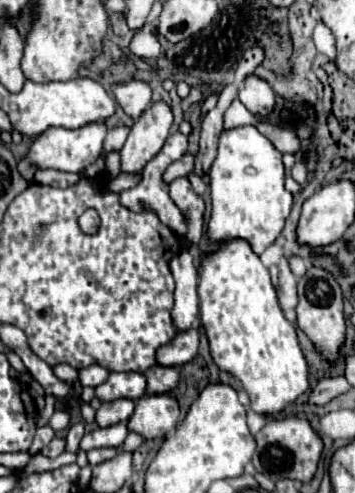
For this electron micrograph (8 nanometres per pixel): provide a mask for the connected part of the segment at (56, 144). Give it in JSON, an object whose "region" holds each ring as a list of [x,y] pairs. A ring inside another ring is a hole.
{"region":[[[101,121],[83,125],[79,129],[49,127],[31,143],[27,155],[19,161],[17,169],[19,169],[21,177],[25,177],[29,183],[33,181],[33,175],[39,169],[59,169],[59,171],[67,171],[67,173],[79,173],[81,169],[85,169],[89,163],[93,163],[101,155],[101,145],[103,145],[105,135],[107,135],[107,127]]]}

